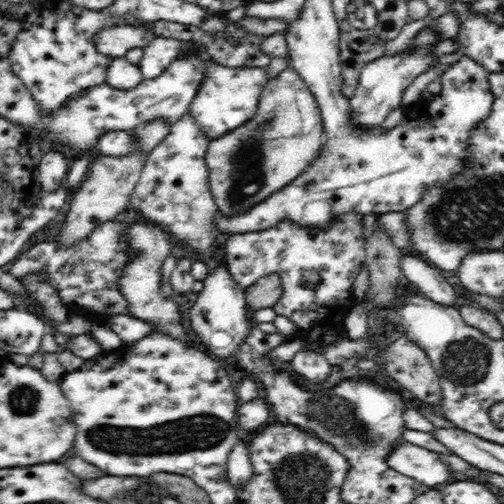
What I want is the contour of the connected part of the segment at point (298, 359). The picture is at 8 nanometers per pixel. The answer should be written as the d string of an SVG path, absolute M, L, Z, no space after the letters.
M308 349L299 350L288 365L291 365L294 372L298 372L304 380L312 384L326 380L331 368L324 352L318 353Z

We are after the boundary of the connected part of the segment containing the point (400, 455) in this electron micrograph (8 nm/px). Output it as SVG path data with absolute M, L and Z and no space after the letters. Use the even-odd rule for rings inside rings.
M405 441L391 451L387 464L400 474L428 488L446 486L453 473L450 466L442 462L438 453Z

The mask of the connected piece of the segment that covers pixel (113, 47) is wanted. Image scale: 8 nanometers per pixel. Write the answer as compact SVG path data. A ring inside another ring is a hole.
M116 25L100 30L94 38L94 45L98 47L98 51L116 58L124 57L125 52L132 48L142 49L154 39L150 27Z

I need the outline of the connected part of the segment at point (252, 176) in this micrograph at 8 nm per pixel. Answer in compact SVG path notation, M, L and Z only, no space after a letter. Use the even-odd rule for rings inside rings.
M296 70L280 72L262 90L254 118L224 136L210 139L206 148L210 190L220 215L230 217L247 212L290 184L318 158L324 140L316 97Z

